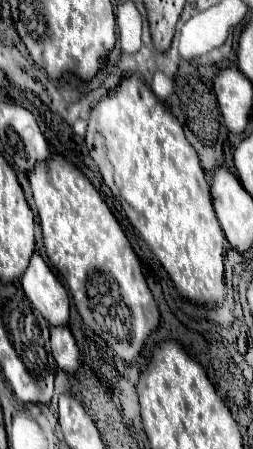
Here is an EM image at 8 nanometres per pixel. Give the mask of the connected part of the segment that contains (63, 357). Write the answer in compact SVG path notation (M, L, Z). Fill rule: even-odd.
M66 326L50 328L50 348L52 348L52 356L60 370L68 374L74 374L78 370L80 352L78 352L72 332Z

